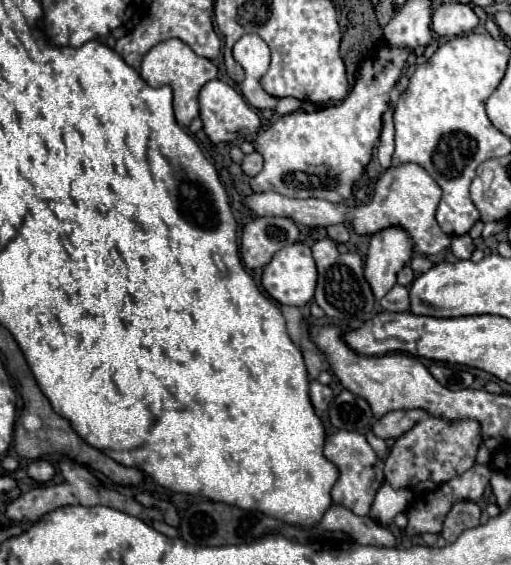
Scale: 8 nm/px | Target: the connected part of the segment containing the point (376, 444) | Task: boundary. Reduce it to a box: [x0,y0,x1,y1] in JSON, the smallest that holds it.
[367,430,387,458]

